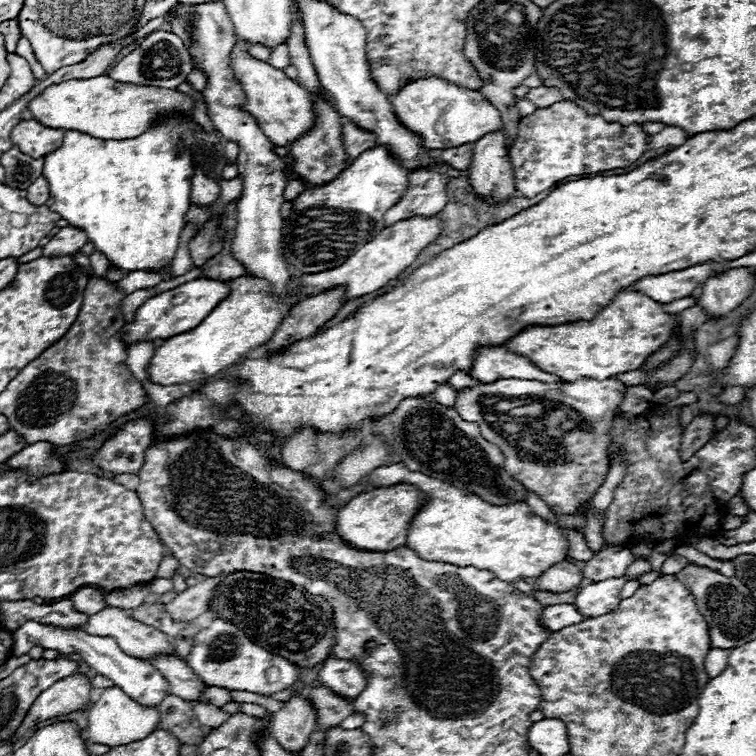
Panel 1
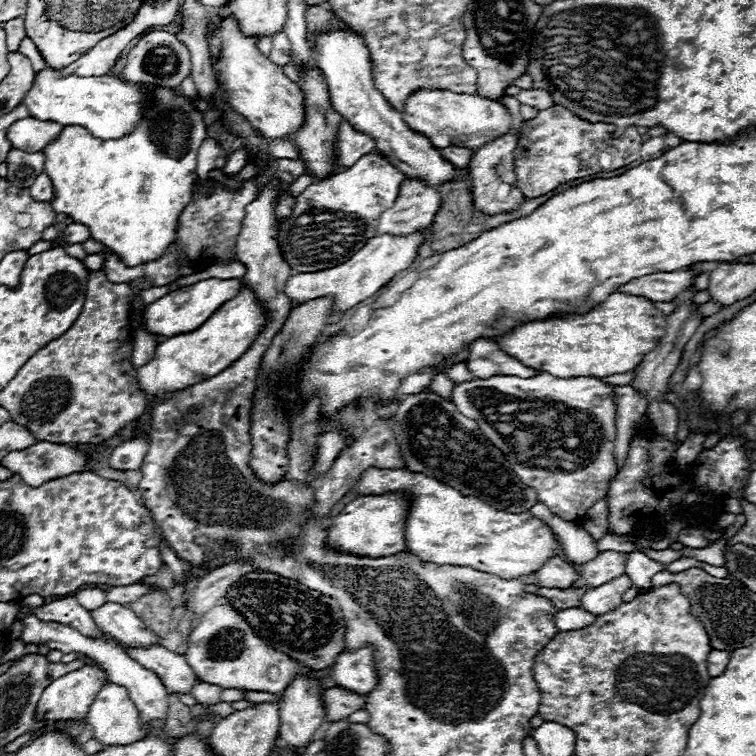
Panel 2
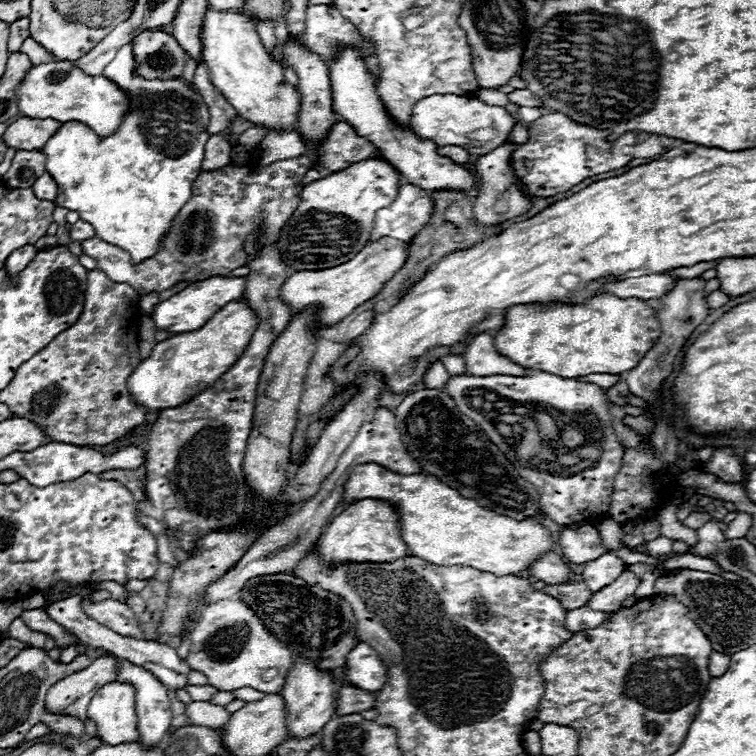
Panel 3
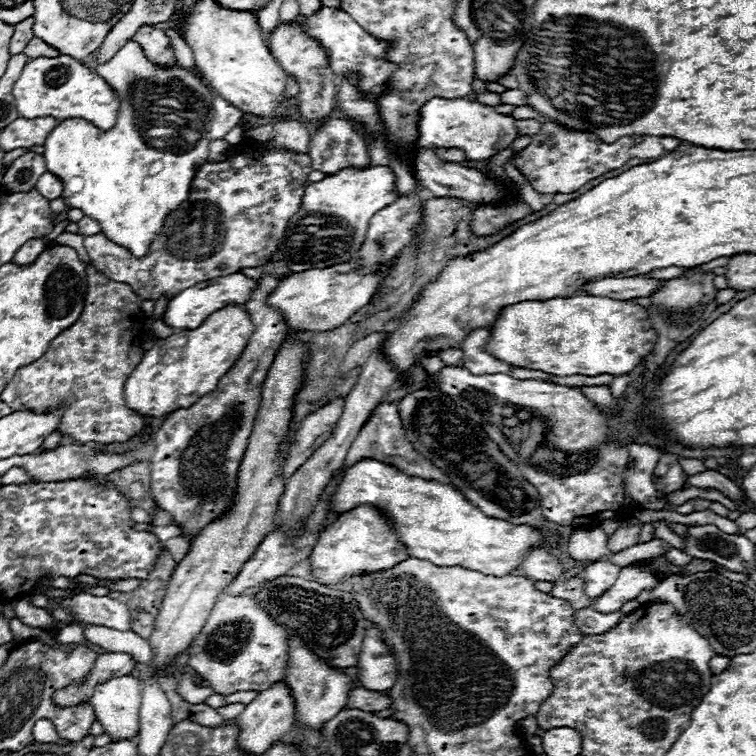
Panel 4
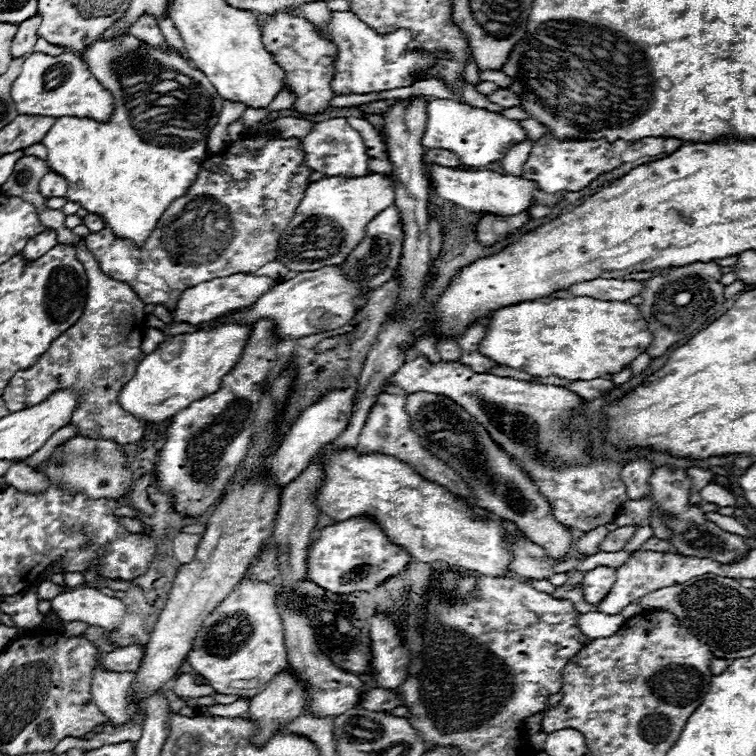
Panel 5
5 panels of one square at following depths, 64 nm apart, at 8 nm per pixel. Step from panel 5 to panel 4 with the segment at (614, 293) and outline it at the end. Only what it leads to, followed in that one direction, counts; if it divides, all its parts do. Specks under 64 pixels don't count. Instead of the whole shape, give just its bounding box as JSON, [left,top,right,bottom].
[584,276,662,300]

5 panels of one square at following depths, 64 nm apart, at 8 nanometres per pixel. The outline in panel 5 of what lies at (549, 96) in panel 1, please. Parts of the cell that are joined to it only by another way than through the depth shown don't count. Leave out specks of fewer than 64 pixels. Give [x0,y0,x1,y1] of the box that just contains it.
[488,90,522,108]

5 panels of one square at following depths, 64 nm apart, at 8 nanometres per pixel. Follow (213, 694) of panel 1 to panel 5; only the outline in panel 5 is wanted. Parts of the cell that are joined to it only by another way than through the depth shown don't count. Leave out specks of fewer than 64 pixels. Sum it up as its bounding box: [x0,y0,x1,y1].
[174,674,214,698]

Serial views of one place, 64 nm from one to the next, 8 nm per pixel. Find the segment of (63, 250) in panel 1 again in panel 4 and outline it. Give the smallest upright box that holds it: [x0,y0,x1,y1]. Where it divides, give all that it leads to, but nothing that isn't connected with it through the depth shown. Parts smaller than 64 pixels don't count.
[76,218,100,236]

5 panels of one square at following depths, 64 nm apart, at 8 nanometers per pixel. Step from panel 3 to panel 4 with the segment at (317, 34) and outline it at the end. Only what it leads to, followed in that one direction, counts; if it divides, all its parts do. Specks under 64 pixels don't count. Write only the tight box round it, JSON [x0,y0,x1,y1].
[304,6,396,90]

